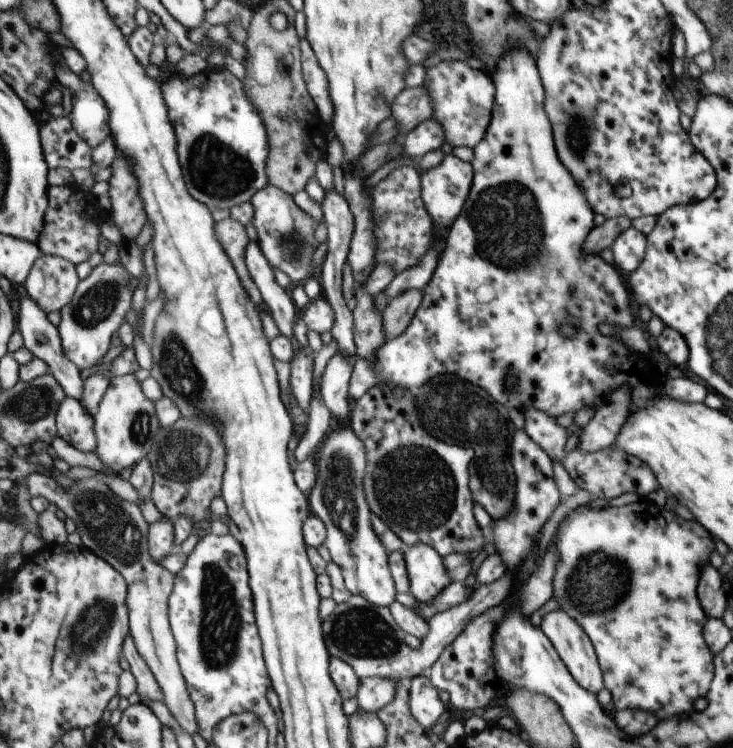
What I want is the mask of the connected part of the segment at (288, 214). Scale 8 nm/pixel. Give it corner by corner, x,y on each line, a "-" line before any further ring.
271,184
256,192
249,202
253,207
254,227
258,231
257,244
270,266
286,273
291,285
302,285
309,276
316,276
318,268
312,268
310,263
315,248
314,226
318,222
294,203
292,195

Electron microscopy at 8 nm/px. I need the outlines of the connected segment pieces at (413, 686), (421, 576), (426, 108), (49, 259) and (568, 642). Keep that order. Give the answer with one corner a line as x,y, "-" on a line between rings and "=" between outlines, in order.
418,676
408,682
409,710
412,717
428,731
442,716
444,704
438,698
438,690
430,684
426,676
=
403,543
402,552
410,584
416,600
429,602
452,581
446,575
442,560
430,546
=
423,86
404,92
404,96
396,100
396,112
392,112
392,118
398,122
398,138
432,116
431,99
=
57,255
42,256
32,270
26,288
46,312
62,311
77,294
80,281
76,264
=
562,610
550,612
544,616
542,620
542,632
550,640
550,643
555,646
556,653
565,662
571,676
583,686
587,692
598,695
604,689
603,673
601,672
592,642
586,635
586,632

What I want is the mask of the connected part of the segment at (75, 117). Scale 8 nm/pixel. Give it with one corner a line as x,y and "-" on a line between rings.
95,88
74,95
70,118
73,128
94,151
111,136
110,108

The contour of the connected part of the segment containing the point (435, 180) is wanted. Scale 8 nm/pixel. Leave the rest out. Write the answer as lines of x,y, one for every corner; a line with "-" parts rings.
453,154
445,156
438,167
424,172
423,202
426,204
427,212
431,214
434,222
436,229
434,233
448,231
452,222
454,222
454,218
458,218
464,212
473,186
474,166
468,162
462,162

